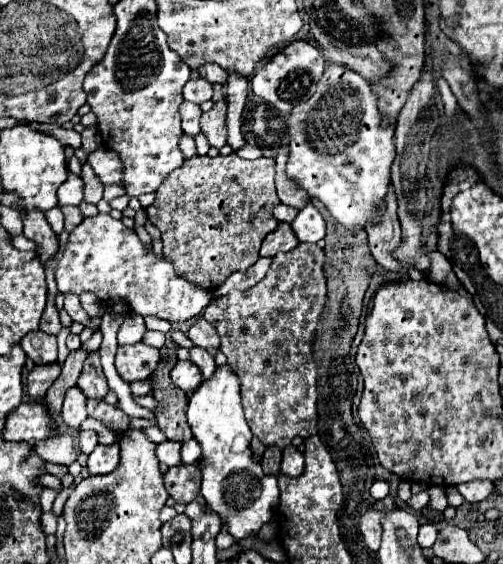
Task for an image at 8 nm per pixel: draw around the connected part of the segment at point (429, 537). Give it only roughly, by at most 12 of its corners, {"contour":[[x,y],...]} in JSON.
{"contour":[[433,524],[419,528],[419,546],[431,548],[437,530]]}

